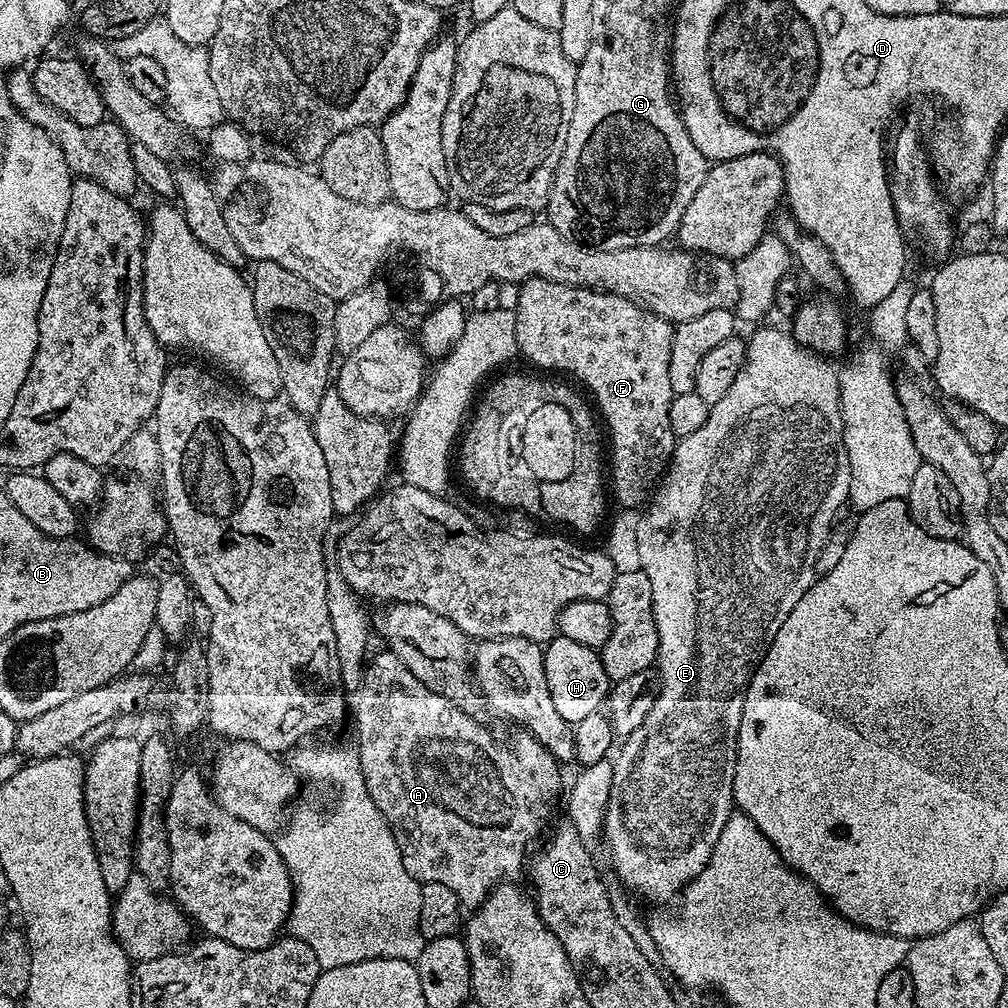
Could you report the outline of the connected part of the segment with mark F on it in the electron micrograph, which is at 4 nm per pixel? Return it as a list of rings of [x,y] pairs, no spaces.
[[[534,276],[523,281],[518,291],[514,311],[519,355],[540,368],[569,372],[592,391],[603,423],[615,433],[616,486],[611,495],[624,510],[647,505],[678,443],[670,426],[673,325],[625,296],[595,288],[575,288]]]

